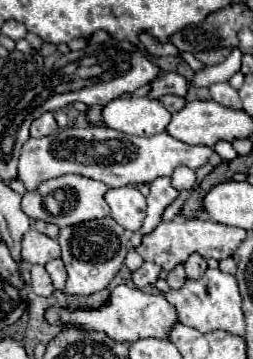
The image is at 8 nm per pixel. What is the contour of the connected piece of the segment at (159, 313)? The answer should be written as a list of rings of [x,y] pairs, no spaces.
[[[119,284],[111,290],[109,300],[101,308],[61,308],[51,306],[45,310],[45,322],[55,326],[81,326],[85,330],[97,330],[105,332],[111,340],[117,342],[135,342],[137,338],[167,338],[169,328],[177,322],[175,308],[165,300],[163,294],[151,294],[143,292],[139,288],[131,288],[125,284]]]

